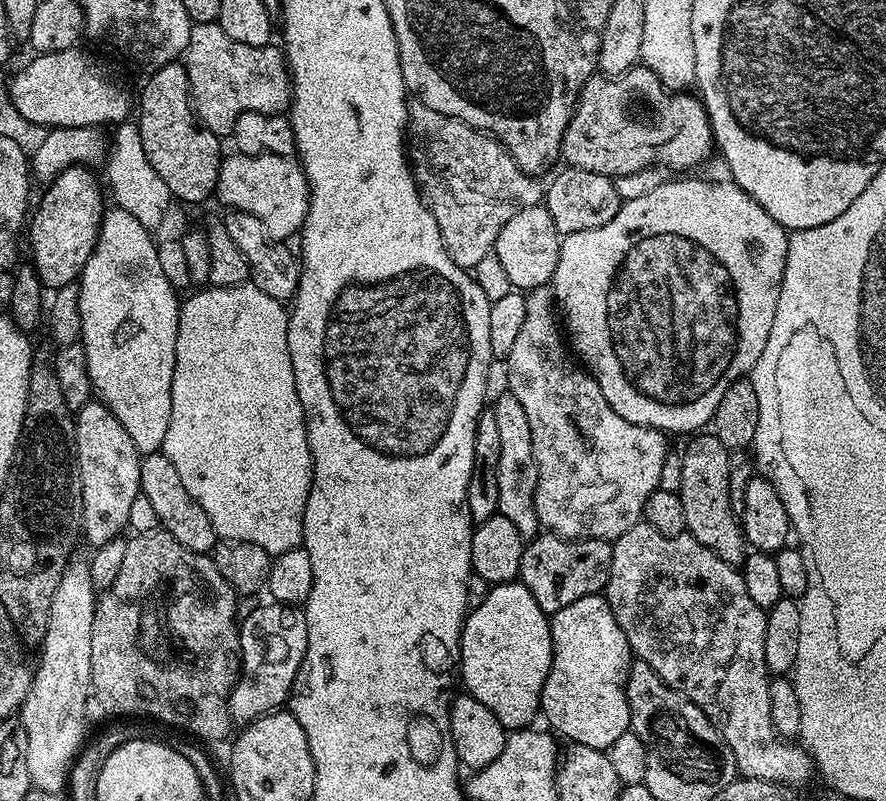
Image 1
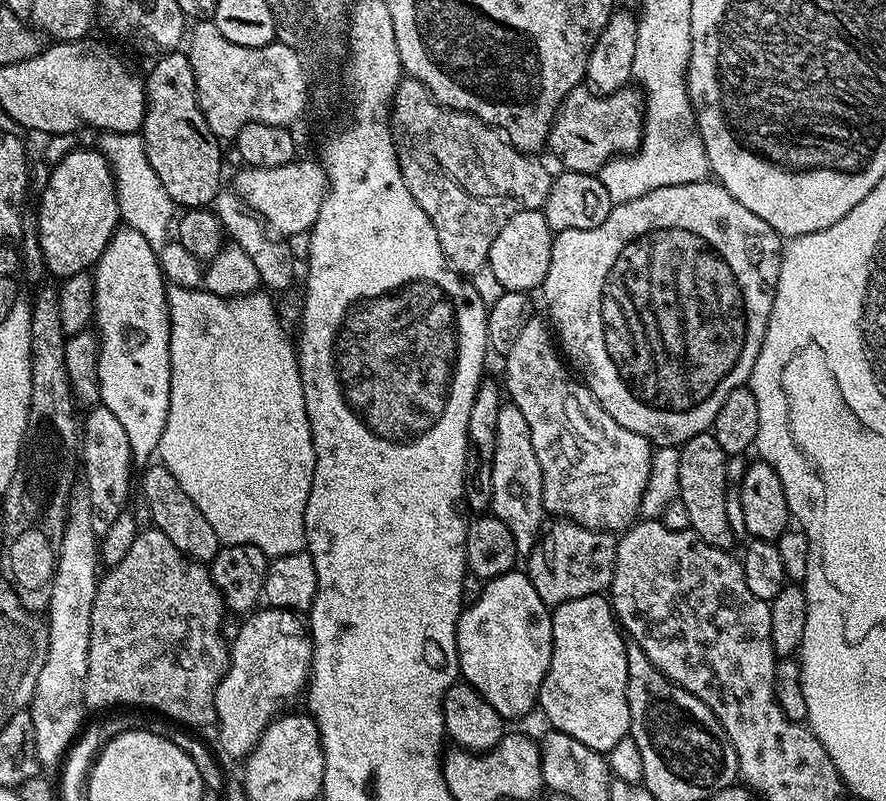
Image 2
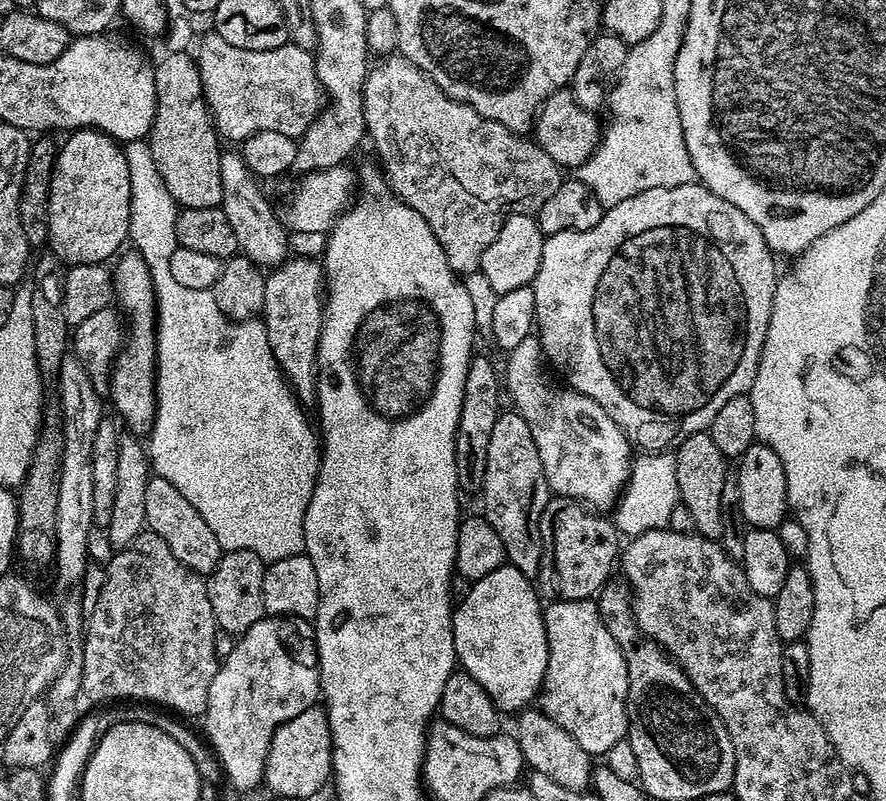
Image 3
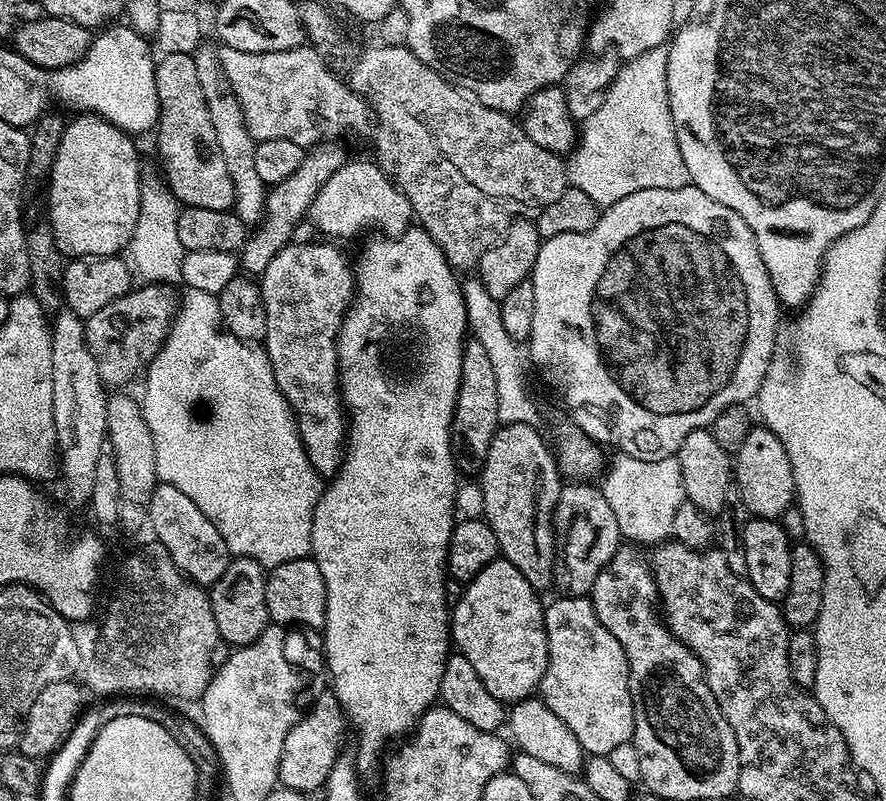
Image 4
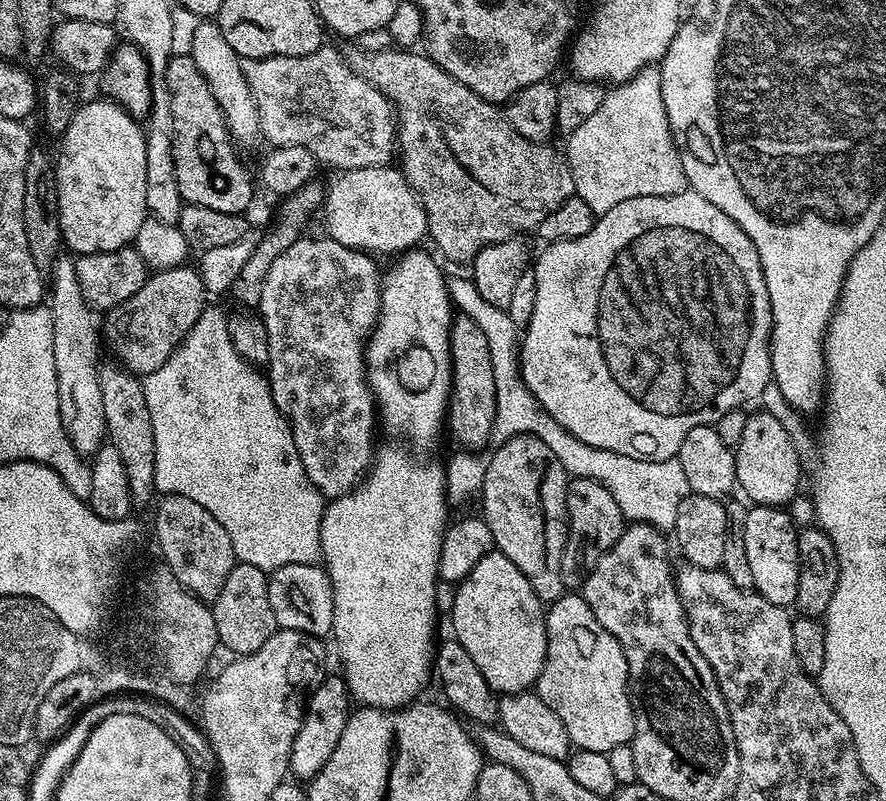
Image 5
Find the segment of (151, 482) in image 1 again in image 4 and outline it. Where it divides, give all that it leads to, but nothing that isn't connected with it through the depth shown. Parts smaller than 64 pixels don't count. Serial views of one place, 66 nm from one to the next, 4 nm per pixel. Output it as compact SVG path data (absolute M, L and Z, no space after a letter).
M157 483L154 490L154 499L150 501L150 518L148 528L153 532L155 543L166 546L170 558L174 558L174 566L184 573L189 580L201 586L211 586L226 574L226 566L230 559L230 553L226 542L222 539L222 534L190 502L187 494L182 494L182 490L177 490L175 486Z

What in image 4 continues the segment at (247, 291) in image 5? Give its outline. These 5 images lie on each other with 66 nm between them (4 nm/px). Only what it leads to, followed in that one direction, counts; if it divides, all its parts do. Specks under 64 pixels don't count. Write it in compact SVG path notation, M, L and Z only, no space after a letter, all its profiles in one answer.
M325 142L307 149L298 170L294 170L290 178L268 188L268 197L264 203L264 218L256 230L258 232L256 234L255 231L251 235L238 253L238 268L241 273L252 278L263 276L266 266L274 262L274 258L284 247L293 243L295 236L292 235L300 223L305 223L314 198L318 198L318 190L322 190L322 186L330 182L330 177L338 174L338 170L342 170L342 166L348 163L350 153L342 145L340 142Z

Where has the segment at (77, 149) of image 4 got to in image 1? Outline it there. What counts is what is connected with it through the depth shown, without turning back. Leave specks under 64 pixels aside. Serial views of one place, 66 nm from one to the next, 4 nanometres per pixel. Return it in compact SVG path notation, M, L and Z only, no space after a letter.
M80 166L72 167L49 183L43 189L45 192L44 197L40 200L40 205L37 208L35 205L34 211L27 221L26 240L28 236L28 244L32 247L30 263L36 269L36 274L45 289L55 290L67 284L76 284L80 278L80 271L86 266L86 258L90 258L96 245L96 236L100 232L100 217L102 215L100 208L102 184L101 181L99 184L88 172L90 171Z

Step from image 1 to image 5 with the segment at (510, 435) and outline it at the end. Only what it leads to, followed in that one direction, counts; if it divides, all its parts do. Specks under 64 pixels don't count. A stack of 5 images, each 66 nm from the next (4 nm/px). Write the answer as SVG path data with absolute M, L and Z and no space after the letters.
M515 436L495 447L496 453L487 457L482 519L490 526L495 551L522 570L541 602L557 600L566 592L562 558L568 546L566 494L570 477L546 442L538 438Z

